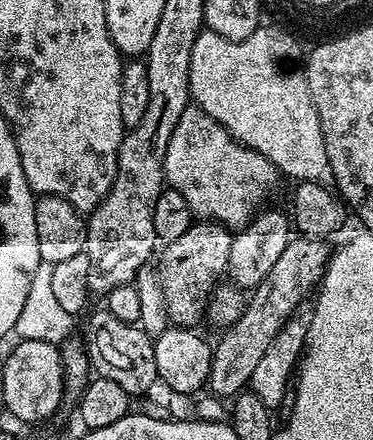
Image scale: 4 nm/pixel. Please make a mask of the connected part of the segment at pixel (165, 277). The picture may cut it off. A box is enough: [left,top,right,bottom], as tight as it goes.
[157,220,232,327]

